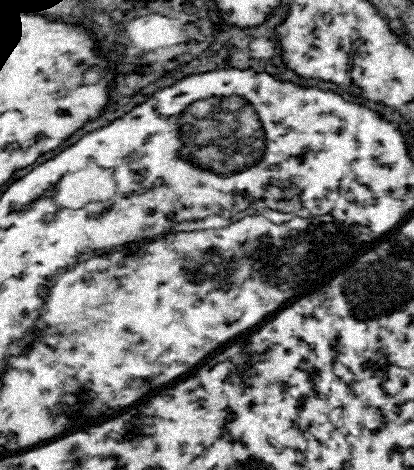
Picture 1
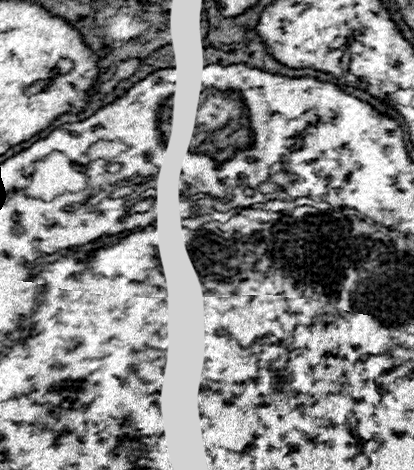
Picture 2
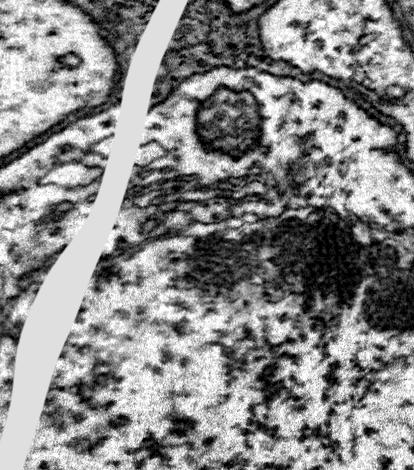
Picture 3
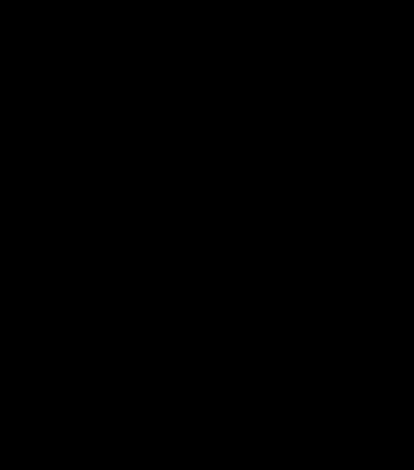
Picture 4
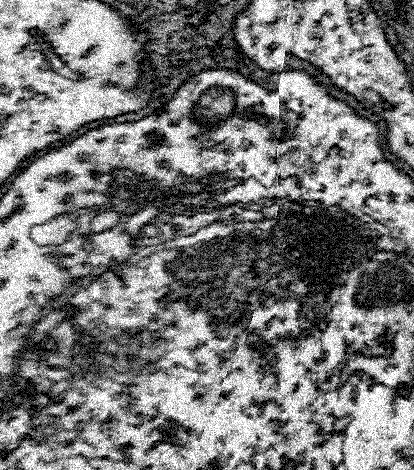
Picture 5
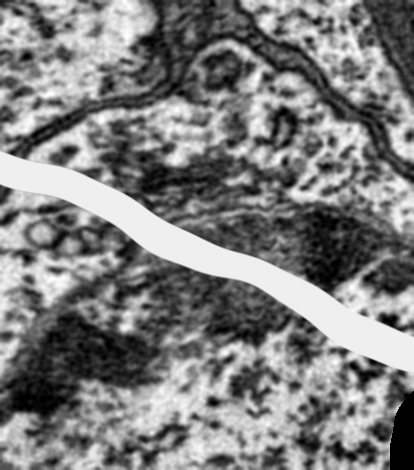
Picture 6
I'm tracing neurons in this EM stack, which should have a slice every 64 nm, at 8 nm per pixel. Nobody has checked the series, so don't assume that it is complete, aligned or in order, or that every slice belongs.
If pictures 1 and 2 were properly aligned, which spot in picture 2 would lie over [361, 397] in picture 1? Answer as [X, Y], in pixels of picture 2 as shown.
[390, 403]

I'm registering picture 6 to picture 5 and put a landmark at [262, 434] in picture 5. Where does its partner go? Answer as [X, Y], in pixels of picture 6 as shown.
[255, 457]

